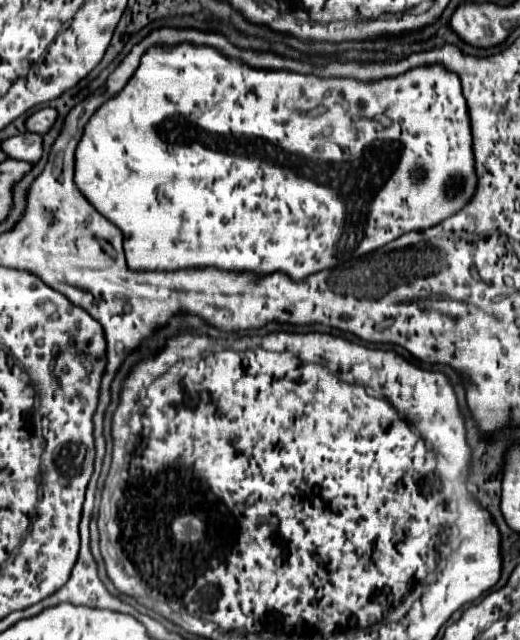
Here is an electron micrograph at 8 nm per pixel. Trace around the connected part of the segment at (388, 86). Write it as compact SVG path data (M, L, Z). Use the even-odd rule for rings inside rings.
M194 44L150 48L144 54L140 68L124 86L120 96L114 96L112 100L102 104L90 118L76 148L74 180L82 194L94 204L94 208L122 230L126 260L134 270L216 266L220 270L252 270L256 274L286 272L294 280L302 280L318 270L334 268L336 264L342 264L352 256L368 254L410 230L436 226L438 222L460 210L476 190L472 132L466 100L462 96L458 76L444 70L442 66L420 66L396 78L384 78L380 82L364 84L352 78L318 78L294 72L254 70L240 60L222 56L216 48ZM316 106L322 106L326 110L316 112Z

